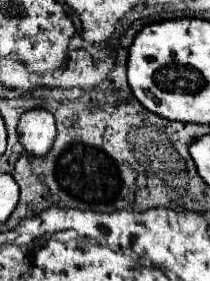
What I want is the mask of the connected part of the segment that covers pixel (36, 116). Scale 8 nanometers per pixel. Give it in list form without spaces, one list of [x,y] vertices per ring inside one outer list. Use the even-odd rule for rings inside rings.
[[[43,108],[27,110],[19,118],[17,132],[27,152],[33,152],[33,156],[45,156],[55,140],[55,118]]]

